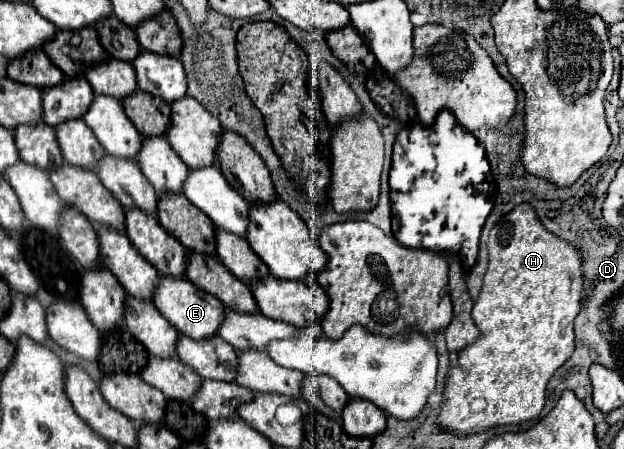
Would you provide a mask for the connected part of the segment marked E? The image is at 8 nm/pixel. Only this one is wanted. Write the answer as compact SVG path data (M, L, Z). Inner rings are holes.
M159 276L159 284L155 286L153 304L179 332L183 332L195 340L213 336L219 330L219 324L225 314L223 304L219 300L215 300L215 296L211 296L207 292L199 292L199 288L195 288L195 284L191 284L191 280L187 280L185 276L179 276L179 278Z

